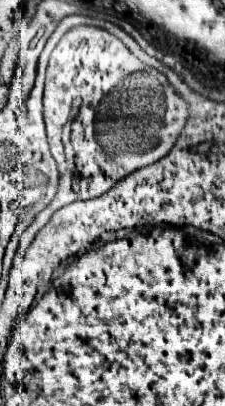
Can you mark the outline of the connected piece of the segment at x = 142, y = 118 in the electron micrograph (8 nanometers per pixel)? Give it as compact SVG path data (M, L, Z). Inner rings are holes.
M77 26L71 28L51 52L43 92L43 116L51 154L59 170L59 188L53 202L39 212L33 224L29 224L21 234L19 252L27 250L33 236L59 208L75 200L95 198L113 188L113 184L127 174L163 158L173 148L185 120L189 118L189 105L169 86L161 72L137 62L127 46L113 34L95 26ZM95 122L99 122L99 130ZM76 182L81 192L73 192L73 183Z

